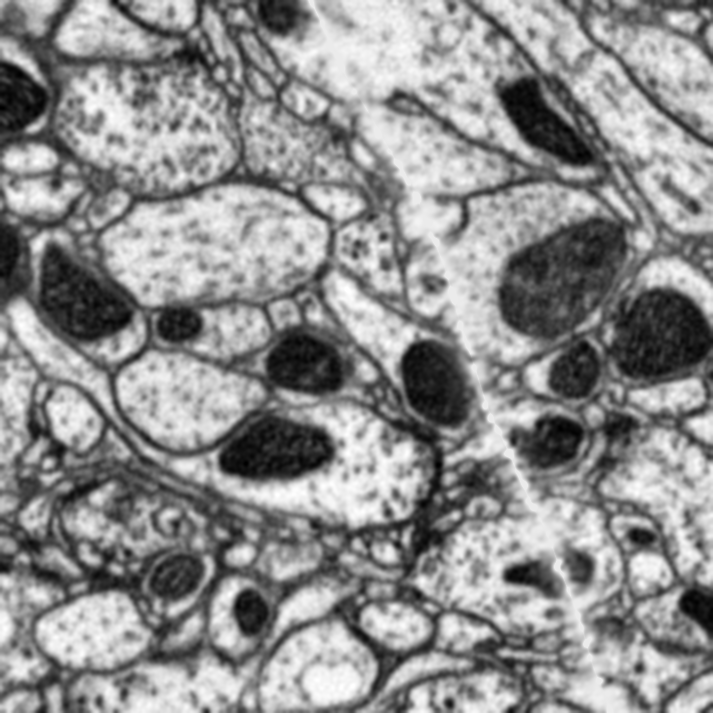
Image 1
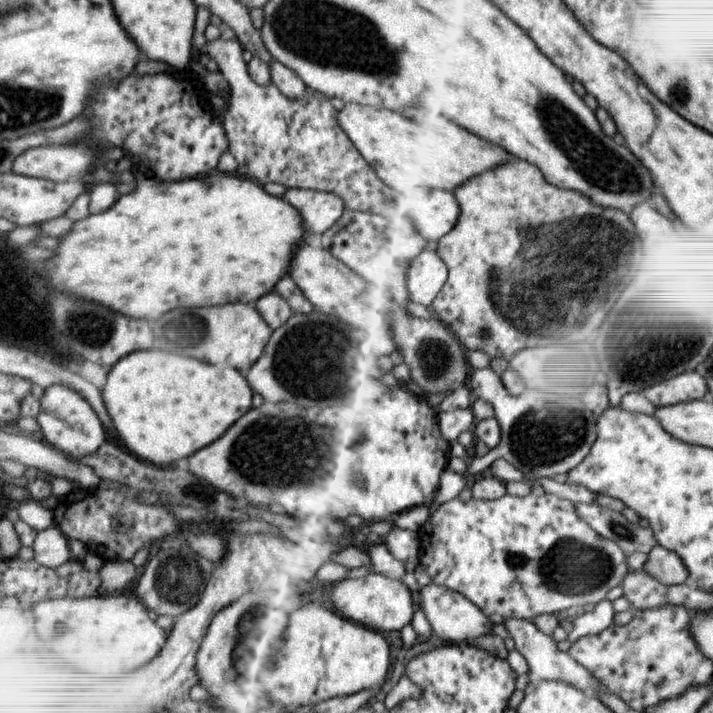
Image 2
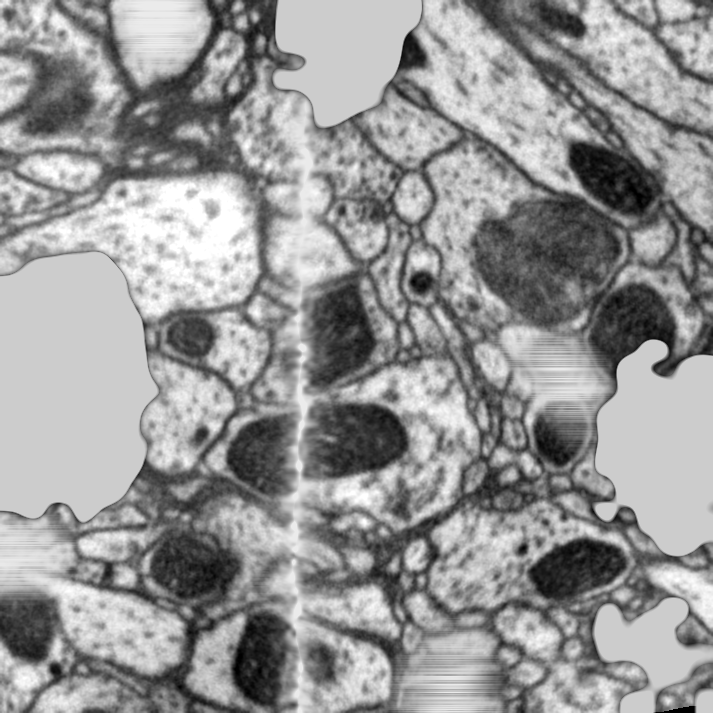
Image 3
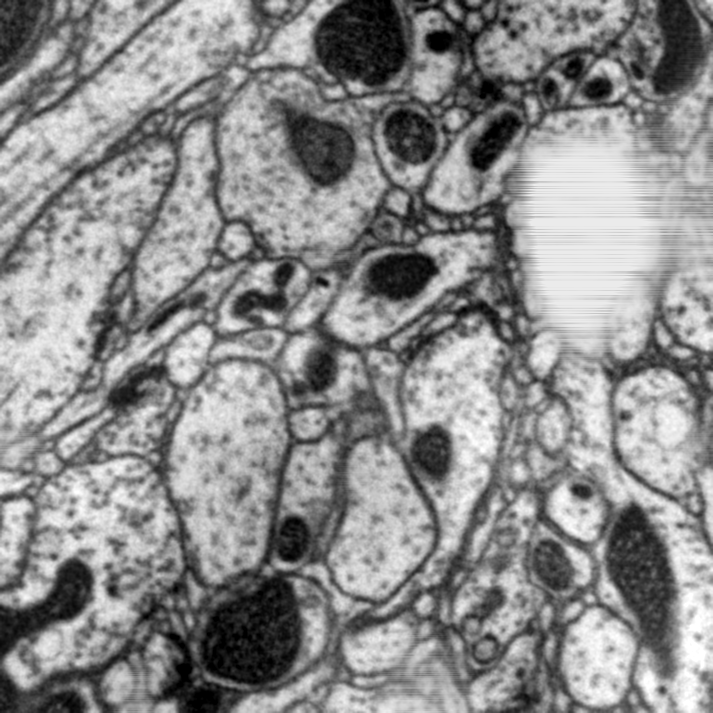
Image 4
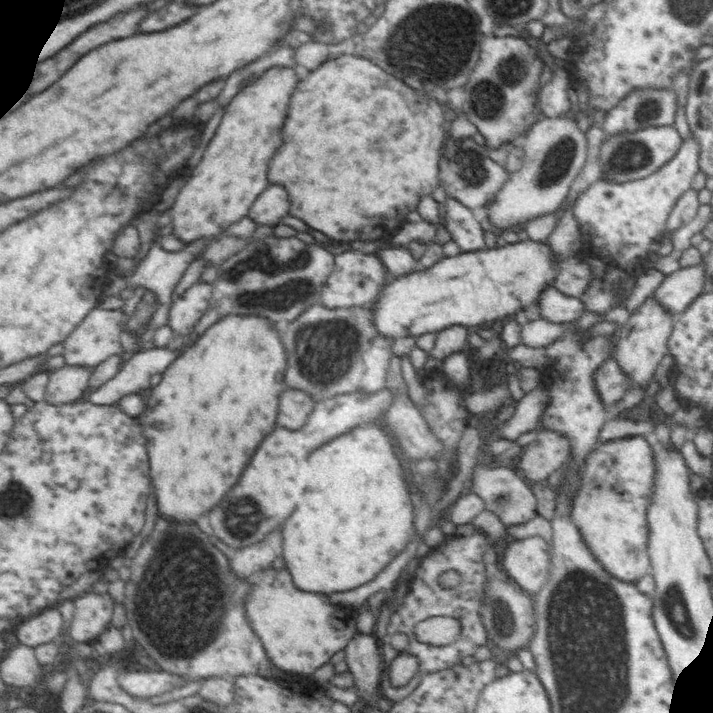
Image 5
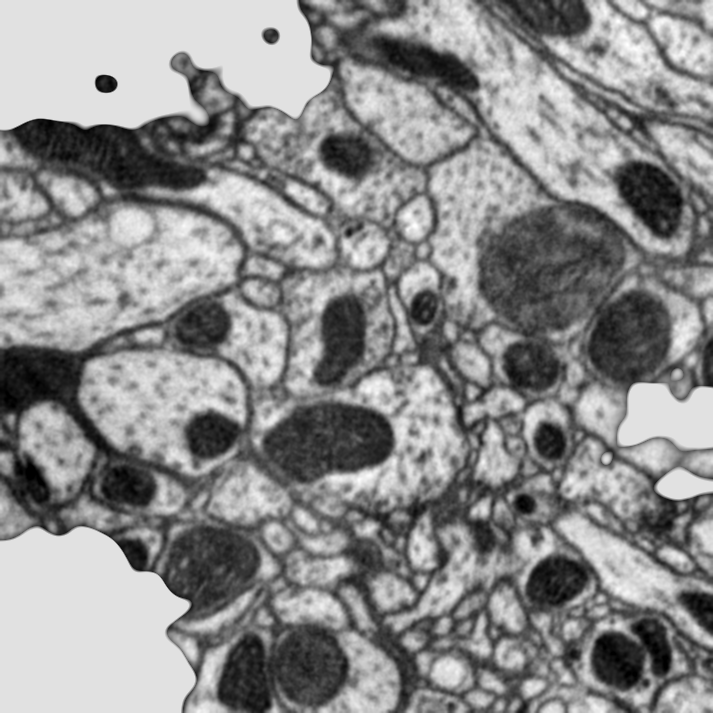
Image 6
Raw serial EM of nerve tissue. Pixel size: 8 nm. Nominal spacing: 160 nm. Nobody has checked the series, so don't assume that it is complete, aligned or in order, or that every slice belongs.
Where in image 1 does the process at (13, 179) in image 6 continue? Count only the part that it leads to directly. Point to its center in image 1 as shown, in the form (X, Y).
(47, 200)

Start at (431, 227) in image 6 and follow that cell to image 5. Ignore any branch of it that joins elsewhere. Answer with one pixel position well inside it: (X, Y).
(273, 205)

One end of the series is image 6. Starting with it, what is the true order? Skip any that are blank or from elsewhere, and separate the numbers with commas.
6, 3, 2, 1, 4, 5

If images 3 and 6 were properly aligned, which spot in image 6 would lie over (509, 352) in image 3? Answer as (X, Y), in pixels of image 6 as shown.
(498, 368)

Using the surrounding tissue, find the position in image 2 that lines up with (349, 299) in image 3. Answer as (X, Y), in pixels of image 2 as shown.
(352, 317)

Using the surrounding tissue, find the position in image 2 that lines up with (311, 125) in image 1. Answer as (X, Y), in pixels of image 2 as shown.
(306, 126)

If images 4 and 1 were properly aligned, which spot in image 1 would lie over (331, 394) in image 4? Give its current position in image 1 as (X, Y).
(320, 341)

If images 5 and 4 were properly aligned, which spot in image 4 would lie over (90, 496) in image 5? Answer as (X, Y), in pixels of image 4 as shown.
(129, 552)

